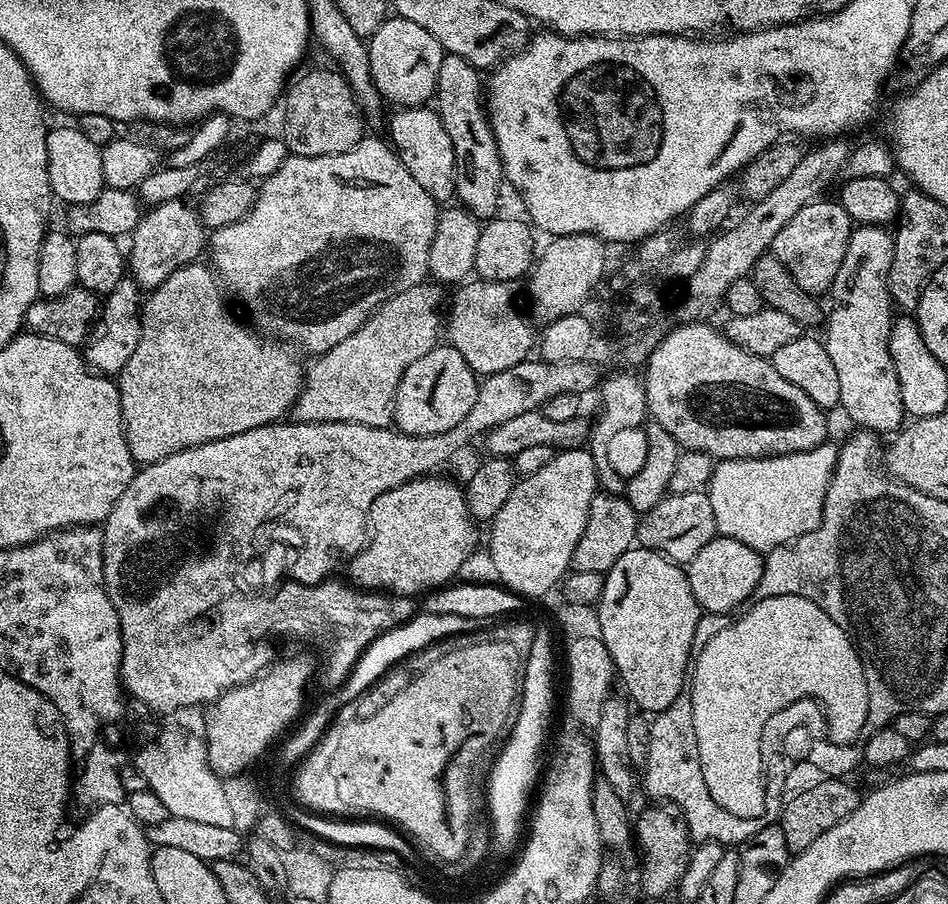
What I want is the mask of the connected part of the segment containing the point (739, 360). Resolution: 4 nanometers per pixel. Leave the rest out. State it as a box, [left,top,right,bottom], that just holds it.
[642,322,829,462]

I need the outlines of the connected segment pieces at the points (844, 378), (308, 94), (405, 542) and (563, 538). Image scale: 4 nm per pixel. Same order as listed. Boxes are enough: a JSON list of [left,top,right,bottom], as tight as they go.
[[822,224,906,434],[282,68,366,155],[350,474,482,598],[486,446,597,598]]

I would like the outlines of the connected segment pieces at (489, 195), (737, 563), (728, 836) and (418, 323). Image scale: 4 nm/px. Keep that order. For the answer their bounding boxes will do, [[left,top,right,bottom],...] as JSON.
[[434,56,505,222],[686,534,764,614],[642,695,765,846],[291,282,446,427]]

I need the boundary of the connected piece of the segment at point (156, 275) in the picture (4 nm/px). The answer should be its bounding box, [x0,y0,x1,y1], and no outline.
[126,200,206,289]

